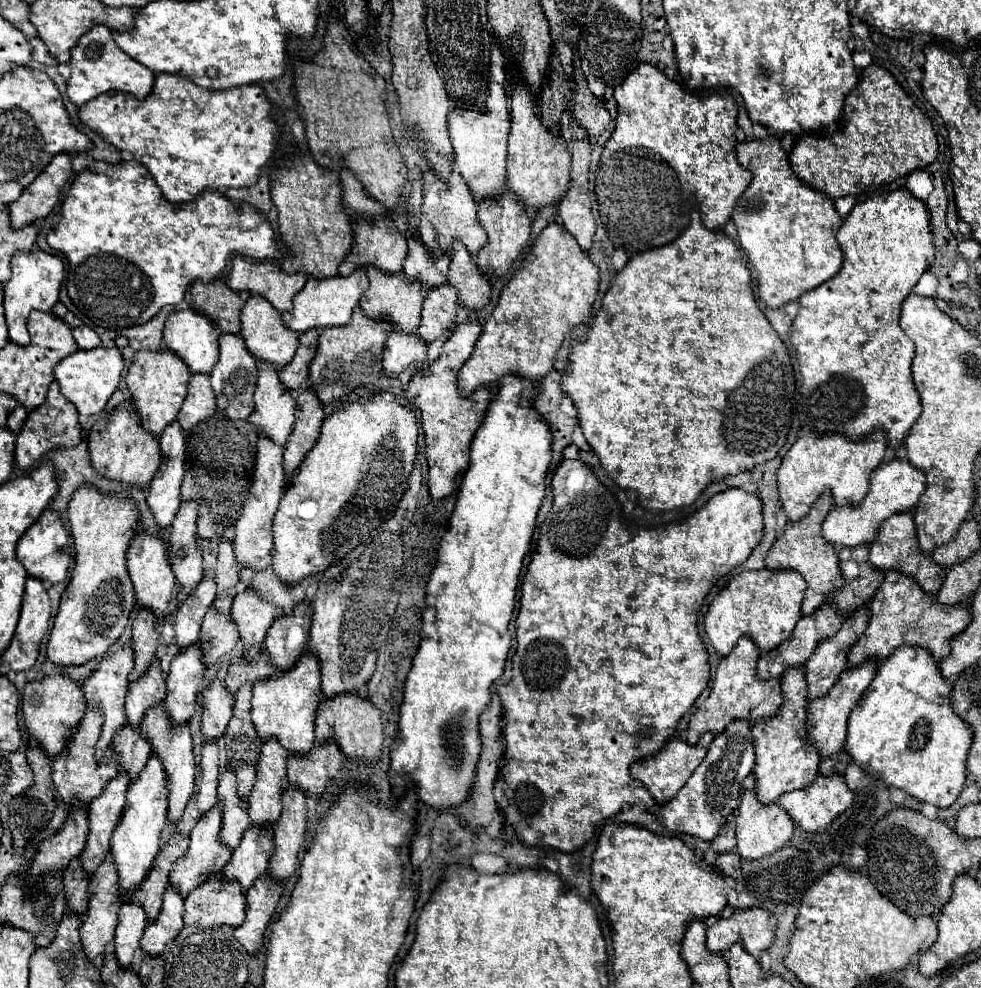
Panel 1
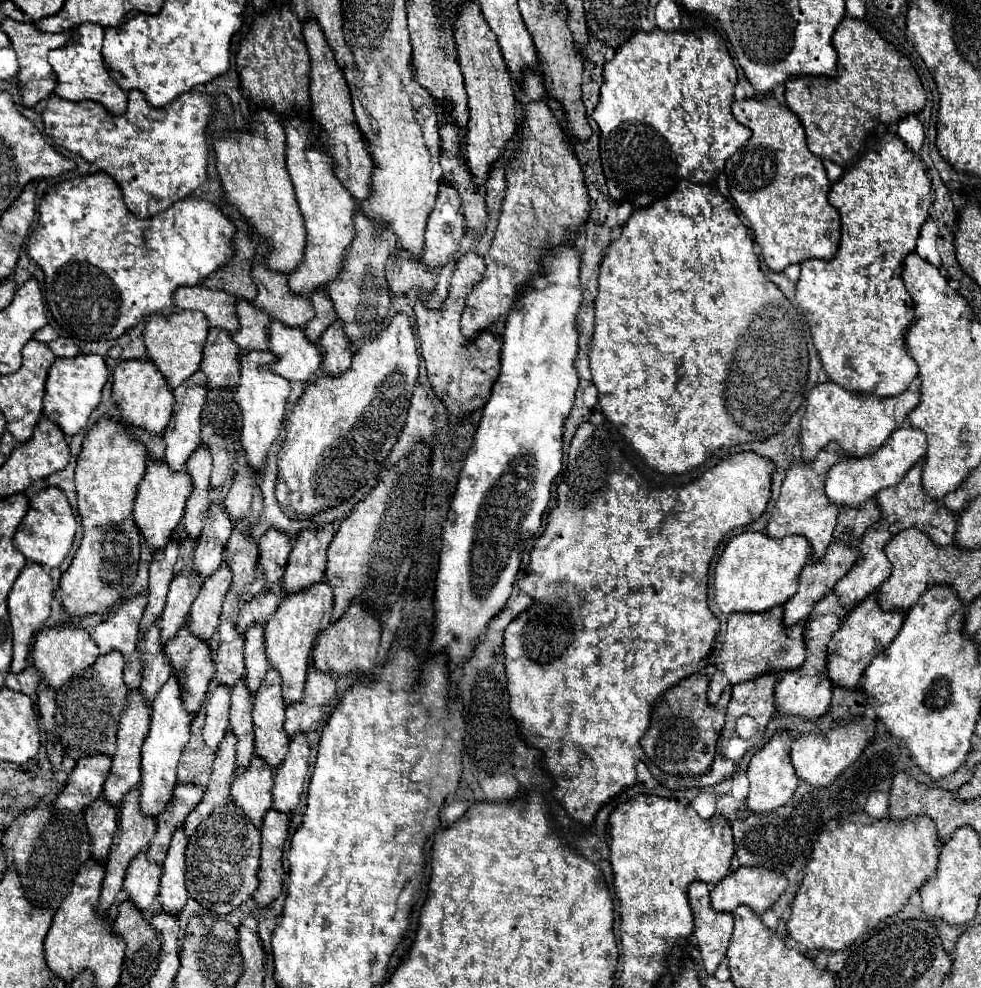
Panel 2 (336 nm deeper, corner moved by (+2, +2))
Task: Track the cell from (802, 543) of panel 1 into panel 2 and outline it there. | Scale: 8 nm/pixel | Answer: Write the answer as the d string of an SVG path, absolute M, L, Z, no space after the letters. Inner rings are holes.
M824 447L816 461L812 463L800 463L796 461L782 483L780 497L774 505L774 511L770 515L770 523L766 527L766 535L772 539L780 539L786 535L802 535L808 539L812 547L812 561L820 561L822 555L826 553L830 541L832 541L832 531L836 527L836 517L838 517L838 507L832 505L824 493L824 481L828 471L842 459L838 447Z

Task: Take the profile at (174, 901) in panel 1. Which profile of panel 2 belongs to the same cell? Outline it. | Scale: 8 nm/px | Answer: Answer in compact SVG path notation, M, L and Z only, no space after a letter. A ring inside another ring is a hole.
M178 829L172 837L168 855L162 865L162 879L160 879L160 905L164 913L180 915L180 911L186 905L188 893L184 883L184 851L186 851L188 839L184 837L184 831Z

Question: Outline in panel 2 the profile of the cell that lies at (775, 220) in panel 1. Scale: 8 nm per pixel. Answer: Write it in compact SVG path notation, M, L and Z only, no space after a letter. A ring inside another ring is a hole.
M766 97L762 101L756 99L734 101L732 113L738 123L752 129L752 137L748 139L748 145L744 145L740 153L734 153L726 161L724 173L736 209L742 213L742 217L750 223L750 229L754 231L757 253L760 253L768 269L774 273L780 273L790 265L800 265L806 259L820 259L820 261L832 259L840 241L840 215L828 203L828 191L832 189L832 185L826 177L822 159L816 157L806 147L806 133L800 119L790 109L780 107L774 97Z

